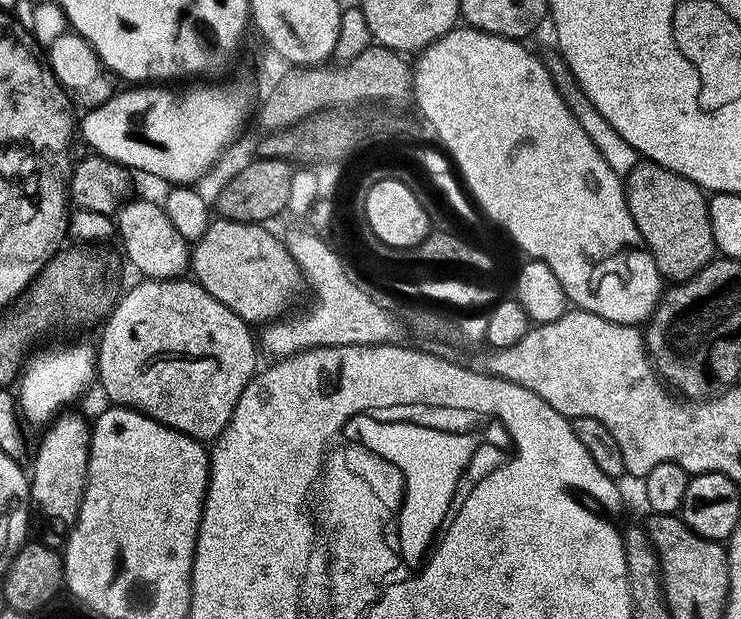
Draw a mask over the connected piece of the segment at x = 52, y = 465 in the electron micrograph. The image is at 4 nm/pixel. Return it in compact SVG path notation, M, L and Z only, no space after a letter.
M61 411L43 429L44 437L36 448L36 457L30 467L30 500L35 511L37 508L45 516L42 540L49 546L60 546L67 541L80 513L84 487L88 484L92 424L72 411Z

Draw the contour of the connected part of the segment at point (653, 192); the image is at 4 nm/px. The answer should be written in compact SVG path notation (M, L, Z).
M640 162L623 181L630 218L634 218L643 247L654 258L661 277L683 282L702 271L717 255L705 189L651 162Z

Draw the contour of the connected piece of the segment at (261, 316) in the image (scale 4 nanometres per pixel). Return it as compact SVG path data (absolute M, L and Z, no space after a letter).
M216 218L191 249L190 272L196 283L218 298L222 306L234 310L234 314L238 314L238 318L245 320L249 326L263 326L283 317L289 311L288 303L295 298L296 291L302 288L300 268L290 254L287 243L266 229L263 223Z

